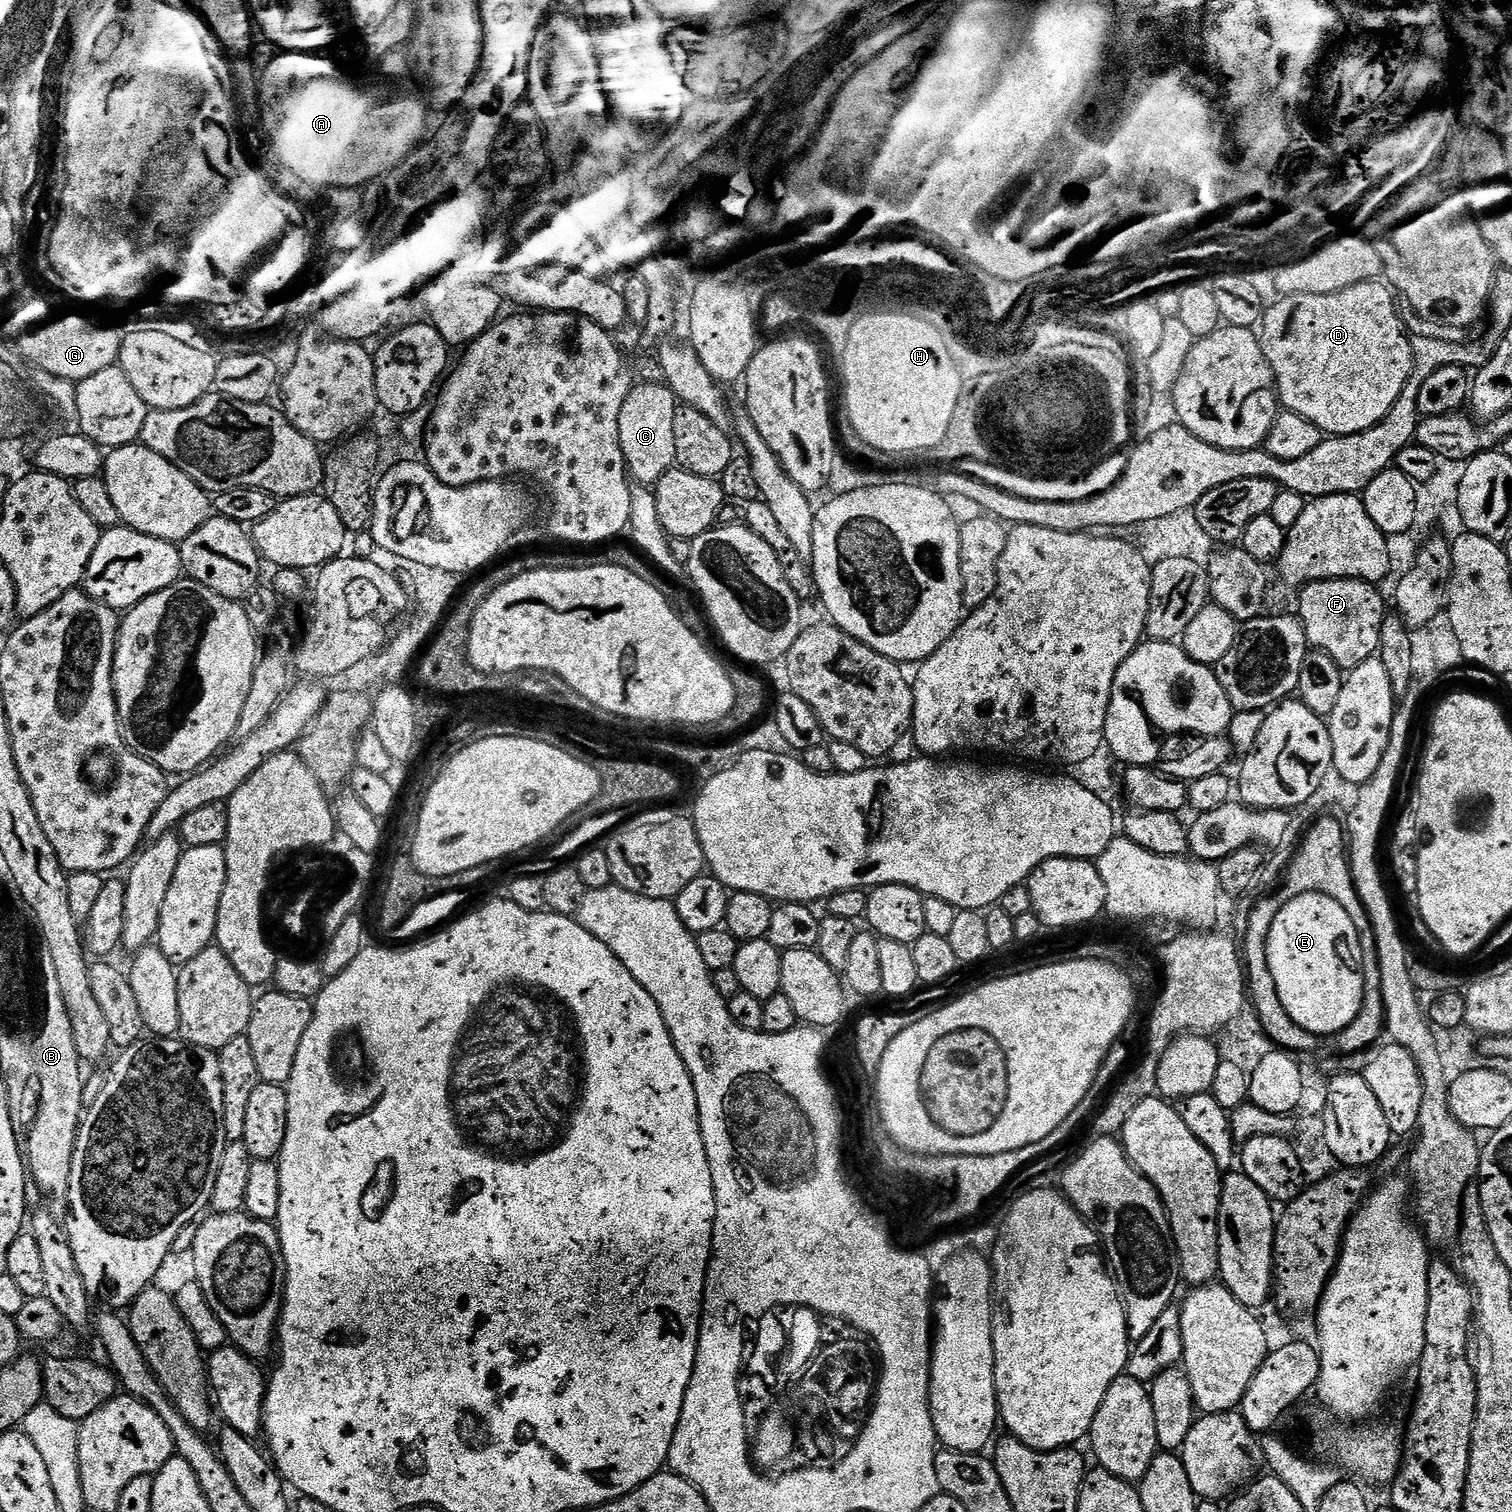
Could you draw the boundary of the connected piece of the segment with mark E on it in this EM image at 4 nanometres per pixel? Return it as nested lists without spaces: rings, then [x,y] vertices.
[[[1307,892],[1295,896],[1292,900],[1284,900],[1278,910],[1274,924],[1270,928],[1266,958],[1270,973],[1274,976],[1276,995],[1281,999],[1286,1014],[1302,1028],[1314,1036],[1335,1038],[1339,1032],[1346,1030],[1362,1008],[1363,1000],[1363,958],[1365,949],[1360,948],[1362,935],[1355,930],[1354,922],[1334,902],[1334,898],[1326,898],[1324,894]]]

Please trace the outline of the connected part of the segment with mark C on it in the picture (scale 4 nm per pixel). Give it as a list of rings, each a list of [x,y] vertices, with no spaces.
[[[637,383],[632,393],[626,398],[622,406],[622,414],[618,418],[620,427],[620,445],[629,477],[637,485],[654,486],[676,464],[676,447],[674,446],[674,418],[678,411],[678,401],[671,388],[663,383]]]

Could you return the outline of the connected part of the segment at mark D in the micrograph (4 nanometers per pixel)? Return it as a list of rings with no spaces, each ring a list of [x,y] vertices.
[[[1379,279],[1364,280],[1360,284],[1350,286],[1346,290],[1338,290],[1330,294],[1302,294],[1301,296],[1285,296],[1277,299],[1277,304],[1269,312],[1265,311],[1262,316],[1262,323],[1258,328],[1260,344],[1264,347],[1264,357],[1266,362],[1272,368],[1272,376],[1276,379],[1276,395],[1279,403],[1285,409],[1294,414],[1298,414],[1306,420],[1312,422],[1320,432],[1333,436],[1349,436],[1365,432],[1375,428],[1382,418],[1398,402],[1402,390],[1406,386],[1407,379],[1411,372],[1411,344],[1412,341],[1406,335],[1404,337],[1404,328],[1400,325],[1400,316],[1396,313],[1397,297],[1394,295],[1391,287]]]

